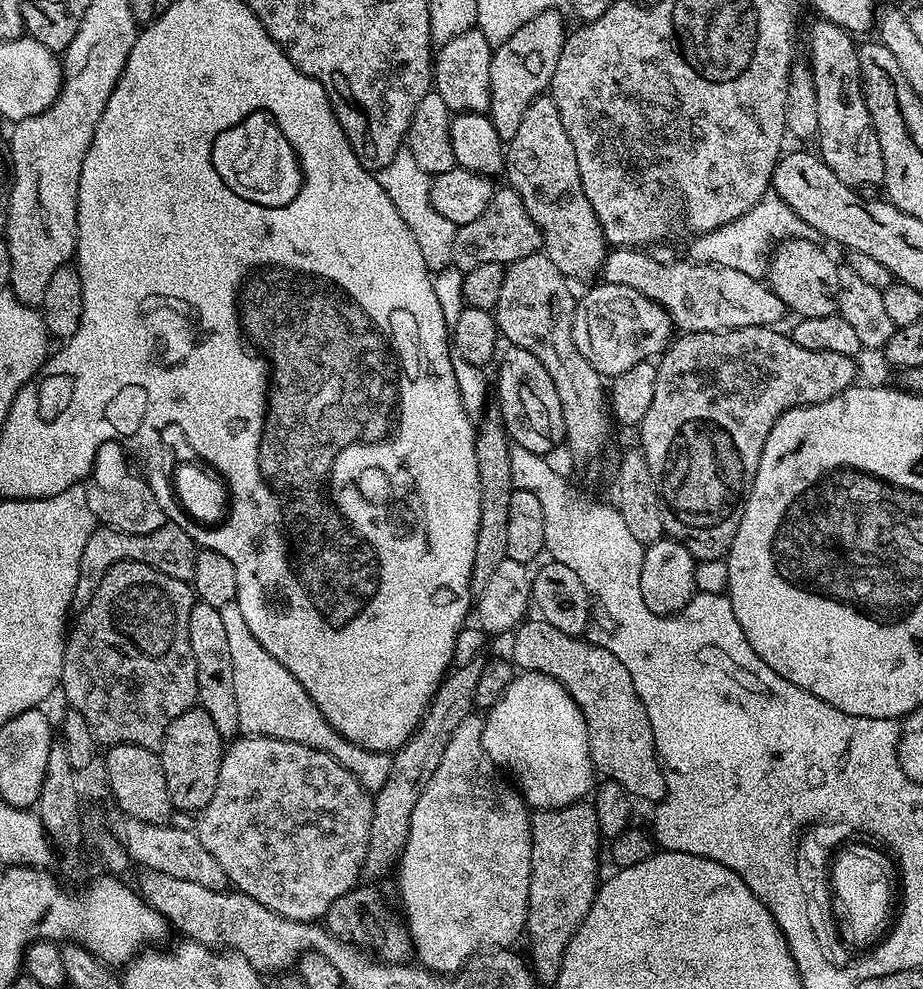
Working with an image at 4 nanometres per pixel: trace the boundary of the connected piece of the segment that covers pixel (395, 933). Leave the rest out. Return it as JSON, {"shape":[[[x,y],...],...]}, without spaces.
{"shape":[[[357,886],[342,894],[342,898],[338,898],[338,902],[334,902],[334,906],[330,906],[328,913],[322,917],[323,927],[339,940],[351,941],[361,949],[371,950],[381,961],[389,964],[409,963],[416,955],[416,947],[408,934],[407,923],[388,909],[378,889],[364,887]]]}

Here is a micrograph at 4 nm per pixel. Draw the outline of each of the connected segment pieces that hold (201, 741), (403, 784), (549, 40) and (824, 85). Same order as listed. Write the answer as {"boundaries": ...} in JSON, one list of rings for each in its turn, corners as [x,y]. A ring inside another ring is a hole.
{"boundaries":[[[[193,706],[178,714],[164,735],[159,746],[162,774],[166,774],[166,790],[170,790],[172,807],[177,813],[198,814],[214,798],[218,786],[218,770],[222,766],[225,741],[218,734],[210,714],[199,706]]],[[[478,658],[461,668],[453,667],[432,695],[432,701],[428,703],[428,709],[424,711],[419,726],[401,748],[391,753],[390,775],[387,776],[382,790],[374,794],[372,801],[368,853],[364,859],[364,872],[367,875],[380,876],[397,867],[410,830],[410,814],[414,814],[414,805],[418,803],[422,790],[426,790],[434,770],[438,770],[438,761],[446,751],[450,734],[458,730],[462,718],[473,715],[476,708],[474,690],[478,686],[478,677],[481,676],[484,665],[485,661]]],[[[556,10],[538,14],[493,51],[487,115],[498,130],[500,139],[505,142],[514,138],[518,122],[522,122],[522,114],[526,114],[526,106],[549,91],[554,66],[558,66],[558,54],[562,54],[566,35],[564,20],[559,15],[561,13]]],[[[820,18],[812,28],[812,81],[816,87],[818,110],[818,155],[834,174],[851,188],[884,183],[882,150],[864,101],[858,66],[858,44],[853,33]]]]}

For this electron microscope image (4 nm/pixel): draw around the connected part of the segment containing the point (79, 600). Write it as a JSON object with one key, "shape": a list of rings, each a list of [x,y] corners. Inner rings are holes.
{"shape":[[[165,522],[158,530],[154,530],[154,534],[126,534],[113,528],[97,527],[90,534],[86,550],[80,559],[78,586],[74,586],[72,608],[79,610],[86,607],[94,590],[102,582],[106,570],[123,560],[142,562],[146,566],[154,566],[154,570],[162,570],[162,574],[170,574],[170,578],[191,582],[194,578],[197,551],[198,545],[190,538],[190,534],[171,522]]]}

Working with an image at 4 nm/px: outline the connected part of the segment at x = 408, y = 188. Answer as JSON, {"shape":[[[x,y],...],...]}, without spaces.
{"shape":[[[405,146],[394,154],[390,161],[378,174],[382,190],[386,190],[386,198],[394,202],[394,210],[402,217],[402,222],[410,226],[410,234],[414,234],[414,242],[418,242],[418,251],[422,254],[422,262],[426,262],[429,272],[435,274],[453,267],[454,234],[458,225],[442,218],[438,210],[434,210],[434,202],[430,202],[430,186],[432,177],[414,159],[414,154]]]}

